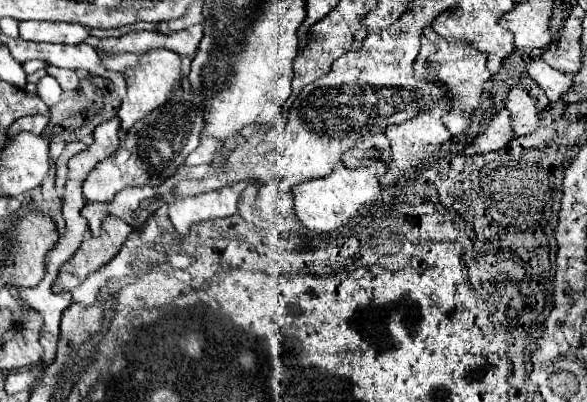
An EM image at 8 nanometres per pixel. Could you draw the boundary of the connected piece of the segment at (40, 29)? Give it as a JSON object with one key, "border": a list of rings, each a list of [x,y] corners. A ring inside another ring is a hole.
{"border":[[[21,21],[19,35],[23,39],[31,39],[31,41],[81,45],[89,37],[89,31],[83,25],[49,23],[49,21]]]}

